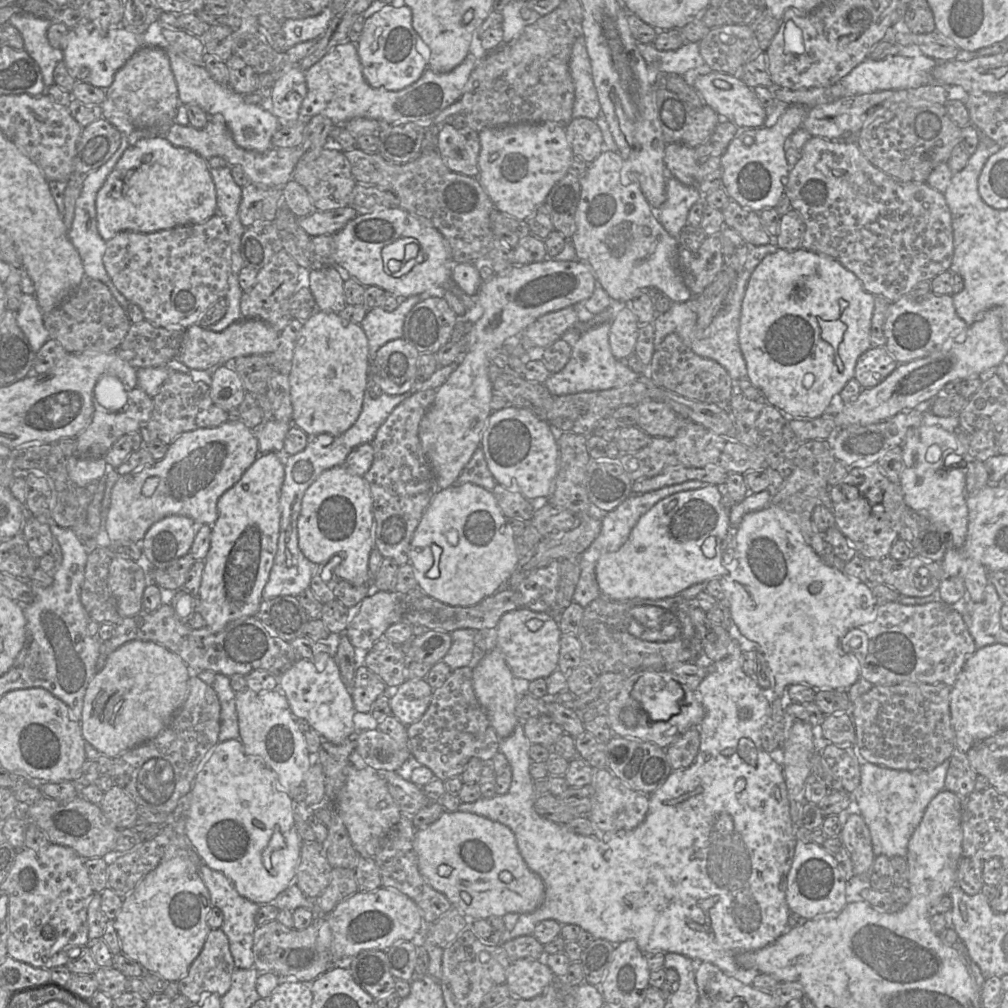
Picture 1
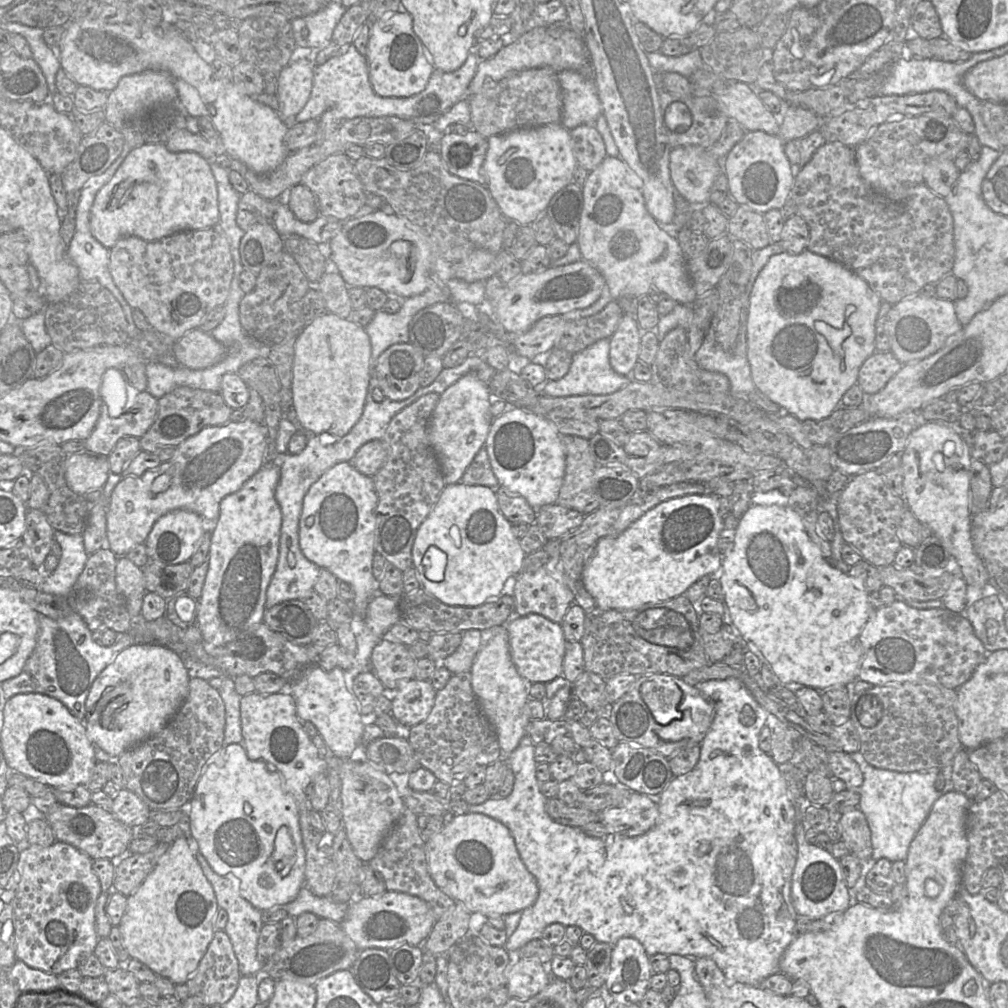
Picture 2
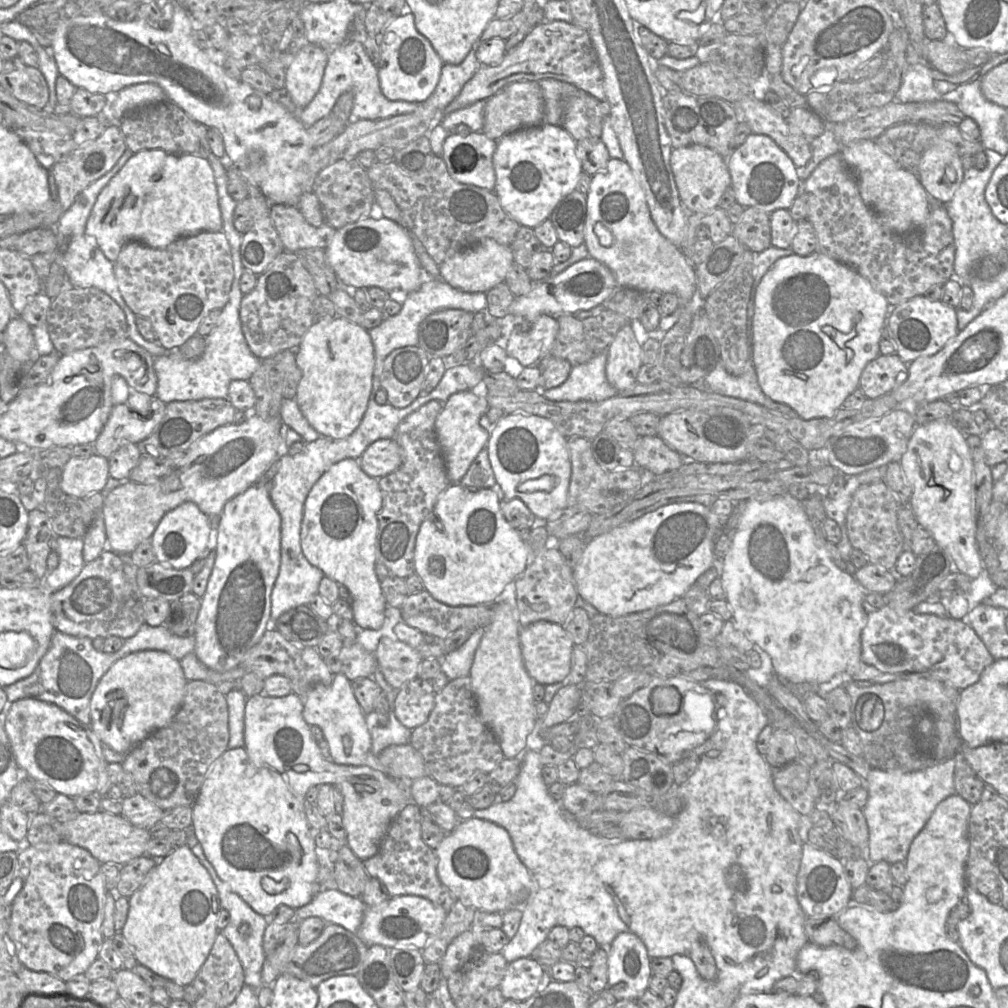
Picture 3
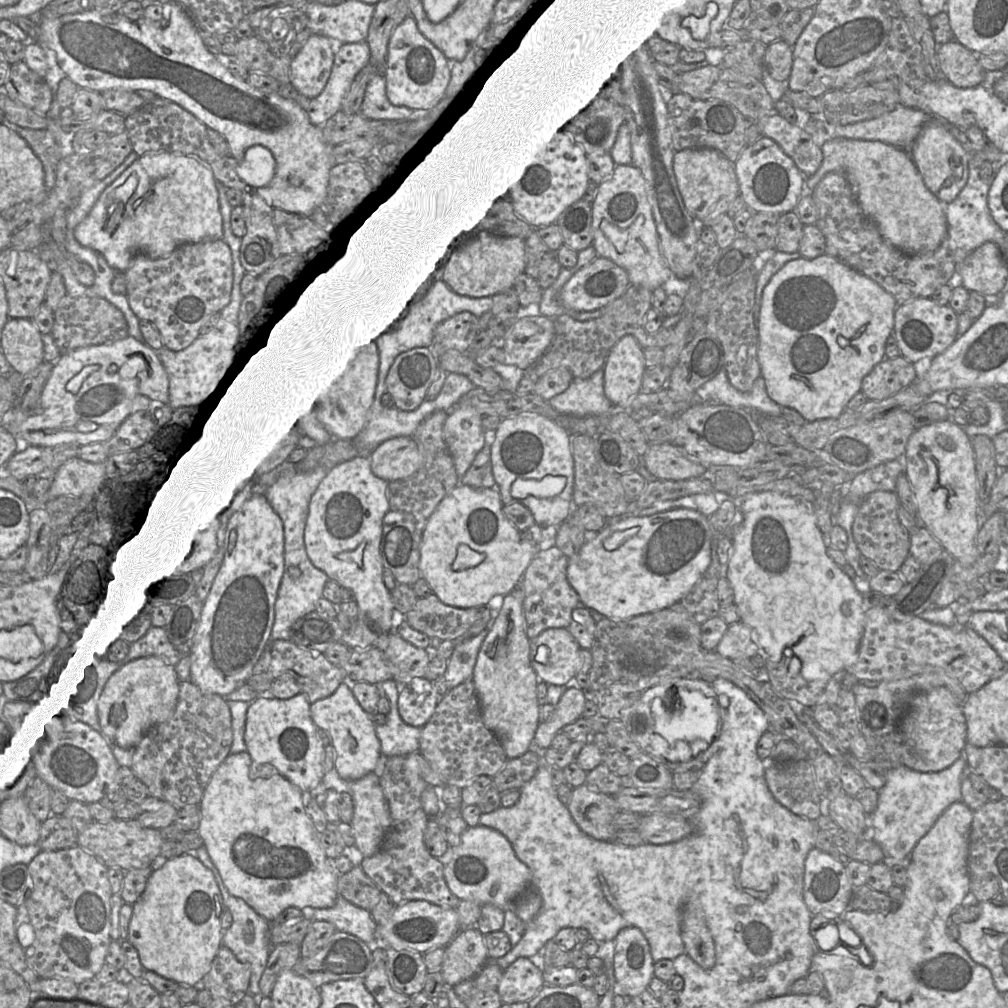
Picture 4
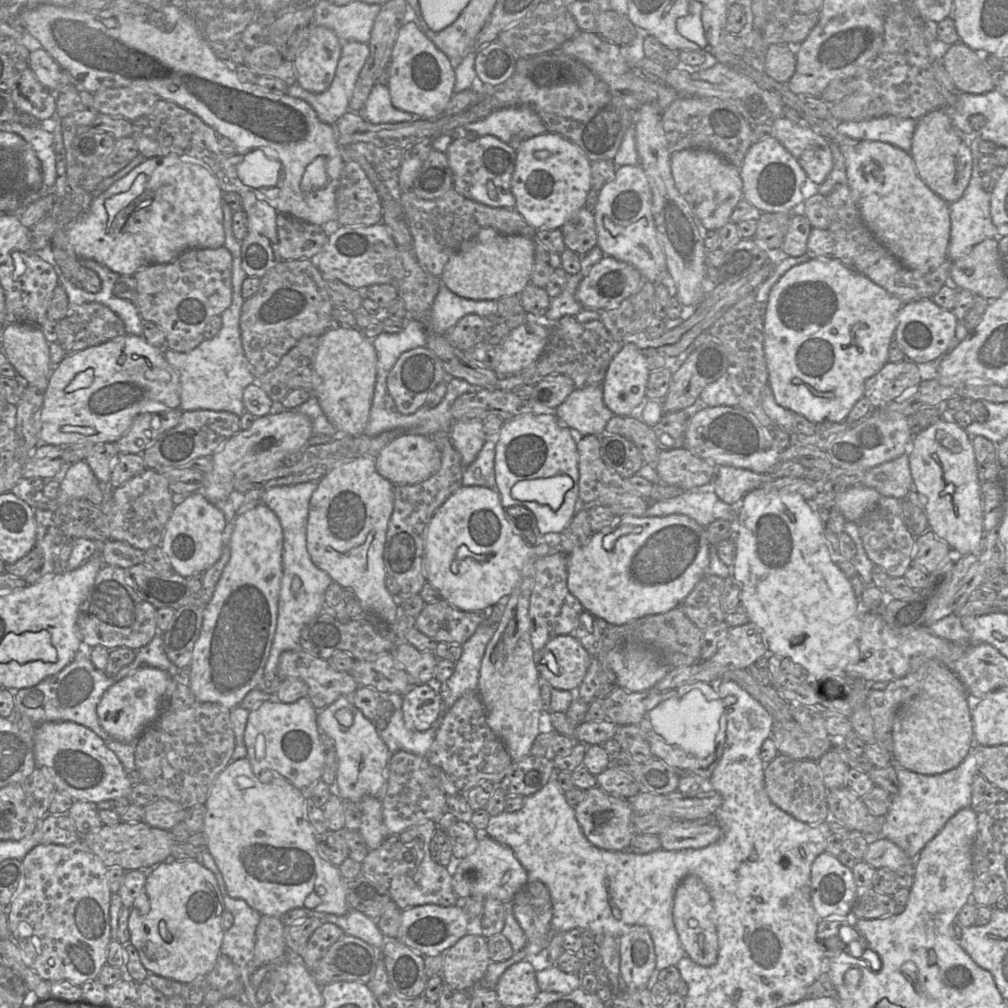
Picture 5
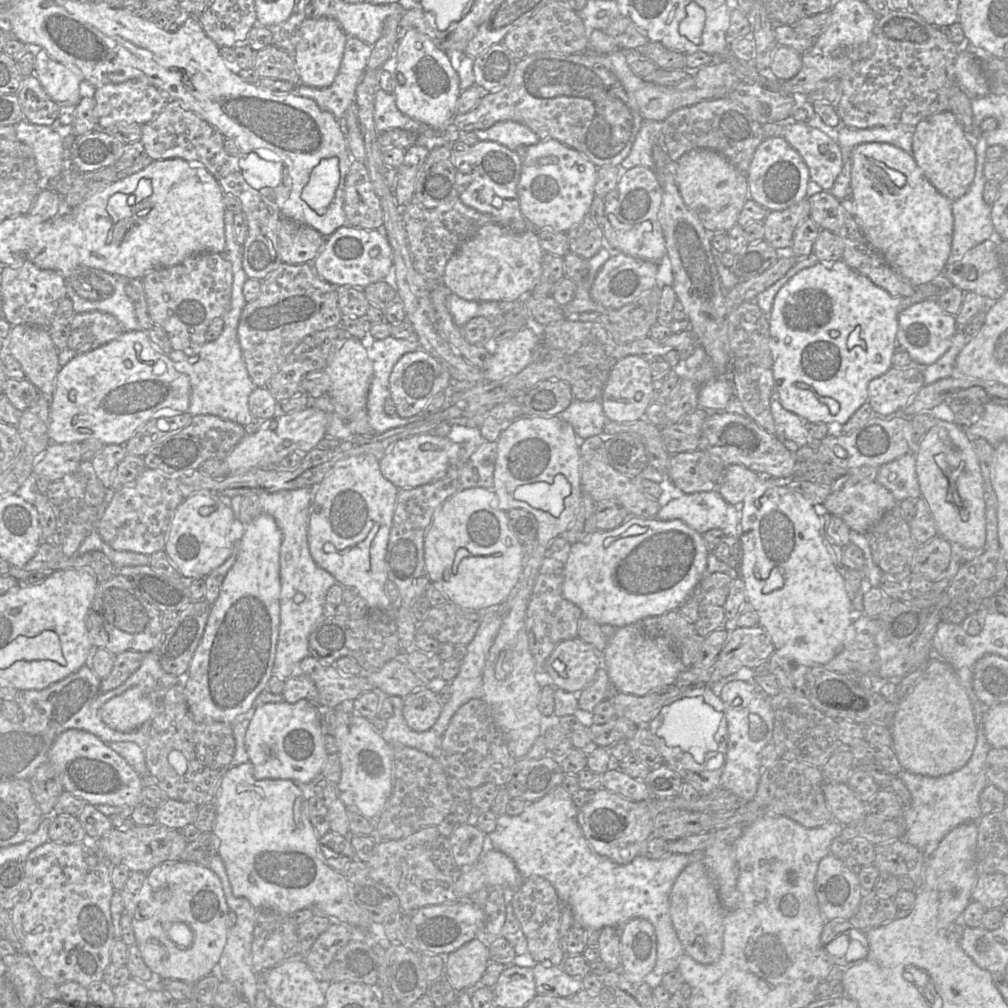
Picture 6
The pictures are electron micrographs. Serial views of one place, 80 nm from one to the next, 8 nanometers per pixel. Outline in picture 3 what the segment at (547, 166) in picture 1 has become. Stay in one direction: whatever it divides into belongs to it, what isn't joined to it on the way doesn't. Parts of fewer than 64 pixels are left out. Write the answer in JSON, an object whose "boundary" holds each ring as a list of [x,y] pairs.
{"boundary":[[[541,124],[507,134],[497,140],[493,155],[496,175],[494,192],[504,211],[522,226],[534,229],[549,219],[558,202],[577,187],[583,168],[576,154],[577,141],[561,125]]]}

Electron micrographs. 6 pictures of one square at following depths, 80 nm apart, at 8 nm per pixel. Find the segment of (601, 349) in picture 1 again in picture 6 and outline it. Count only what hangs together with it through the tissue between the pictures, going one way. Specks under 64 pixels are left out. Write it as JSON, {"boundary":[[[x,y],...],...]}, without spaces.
{"boundary":[[[574,399],[569,407],[558,416],[570,424],[575,434],[581,439],[601,436],[604,426],[609,422],[600,399],[593,401]]]}

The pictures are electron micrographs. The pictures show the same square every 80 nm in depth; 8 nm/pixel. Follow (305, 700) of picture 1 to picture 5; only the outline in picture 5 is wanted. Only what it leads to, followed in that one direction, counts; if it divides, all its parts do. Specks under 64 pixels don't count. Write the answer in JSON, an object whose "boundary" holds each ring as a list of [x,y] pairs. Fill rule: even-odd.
{"boundary":[[[340,696],[332,704],[318,710],[317,723],[319,729],[327,733],[334,740],[334,748],[338,756],[337,784],[341,799],[348,799],[360,803],[364,796],[381,798],[386,786],[386,772],[391,752],[381,739],[379,731],[372,721],[350,701],[351,696]],[[348,708],[353,714],[353,723],[350,727],[341,725],[336,712]]]}

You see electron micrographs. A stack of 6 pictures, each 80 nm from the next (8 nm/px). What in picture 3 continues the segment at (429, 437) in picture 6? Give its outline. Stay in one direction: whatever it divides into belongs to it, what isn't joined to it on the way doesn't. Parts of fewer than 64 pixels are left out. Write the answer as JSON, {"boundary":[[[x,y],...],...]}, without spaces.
{"boundary":[[[392,438],[380,439],[370,444],[358,461],[368,476],[379,479],[400,467],[401,448]]]}

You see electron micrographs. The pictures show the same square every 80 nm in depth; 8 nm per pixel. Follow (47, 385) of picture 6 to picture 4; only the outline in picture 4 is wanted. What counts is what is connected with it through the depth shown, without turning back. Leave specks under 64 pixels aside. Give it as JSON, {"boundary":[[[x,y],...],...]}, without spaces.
{"boundary":[[[32,319],[7,320],[1,330],[1,349],[12,370],[27,376],[44,361],[41,336]]]}

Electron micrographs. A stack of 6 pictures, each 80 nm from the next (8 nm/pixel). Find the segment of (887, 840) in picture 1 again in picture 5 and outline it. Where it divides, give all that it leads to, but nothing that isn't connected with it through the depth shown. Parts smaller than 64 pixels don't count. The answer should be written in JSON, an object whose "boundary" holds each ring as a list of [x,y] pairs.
{"boundary":[[[970,749],[957,767],[941,774],[915,773],[894,762],[892,766],[899,781],[899,791],[892,796],[880,838],[892,841],[909,857],[918,856],[952,816],[960,809],[970,808],[971,785],[975,775],[979,774],[974,750]]]}

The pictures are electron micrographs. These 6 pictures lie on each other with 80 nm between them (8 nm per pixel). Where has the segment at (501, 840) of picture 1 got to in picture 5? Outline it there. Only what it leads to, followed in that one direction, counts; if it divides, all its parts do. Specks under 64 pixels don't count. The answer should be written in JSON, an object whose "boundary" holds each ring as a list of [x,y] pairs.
{"boundary":[[[490,836],[479,838],[477,849],[466,858],[457,860],[452,855],[452,861],[446,868],[451,873],[454,892],[460,899],[483,895],[503,903],[512,902],[515,895],[528,882],[527,871],[518,861],[513,850]]]}

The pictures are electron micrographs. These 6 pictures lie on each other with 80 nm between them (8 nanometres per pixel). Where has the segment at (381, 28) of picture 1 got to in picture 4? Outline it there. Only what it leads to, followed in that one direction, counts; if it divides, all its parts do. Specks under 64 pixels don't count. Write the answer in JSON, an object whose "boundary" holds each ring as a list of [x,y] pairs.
{"boundary":[[[406,16],[389,39],[384,78],[386,96],[395,106],[429,110],[446,94],[450,79],[449,61],[419,32],[412,16]]]}

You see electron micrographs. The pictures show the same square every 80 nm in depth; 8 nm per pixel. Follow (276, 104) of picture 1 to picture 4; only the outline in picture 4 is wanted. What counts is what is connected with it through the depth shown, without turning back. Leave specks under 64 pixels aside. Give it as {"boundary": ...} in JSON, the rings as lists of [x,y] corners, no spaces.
{"boundary":[[[311,34],[290,63],[290,84],[298,93],[314,98],[324,89],[333,66],[336,43]]]}

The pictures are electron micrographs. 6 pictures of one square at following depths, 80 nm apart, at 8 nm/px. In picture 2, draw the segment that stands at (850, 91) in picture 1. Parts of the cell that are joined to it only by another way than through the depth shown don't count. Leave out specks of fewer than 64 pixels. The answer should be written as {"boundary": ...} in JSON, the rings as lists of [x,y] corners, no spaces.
{"boundary":[[[992,56],[990,57],[984,57],[983,59],[981,59],[980,61],[978,61],[977,63],[963,63],[963,64],[958,64],[958,63],[952,63],[952,62],[945,62],[945,61],[942,61],[942,60],[939,60],[939,59],[936,59],[936,58],[932,58],[932,59],[920,59],[920,58],[913,58],[911,60],[904,60],[904,59],[898,59],[894,62],[892,62],[890,65],[889,65],[889,76],[887,77],[886,81],[884,82],[883,86],[881,87],[880,91],[879,91],[879,95],[910,95],[910,94],[918,94],[918,93],[925,93],[925,92],[929,92],[929,91],[932,91],[932,90],[939,90],[939,91],[944,91],[946,92],[947,94],[951,95],[955,101],[957,102],[957,105],[959,107],[963,107],[965,108],[969,113],[970,115],[972,116],[973,118],[973,121],[974,121],[974,124],[975,124],[975,132],[974,134],[977,136],[981,146],[989,146],[990,148],[994,149],[994,150],[997,150],[997,151],[1002,151],[1005,147],[996,139],[994,138],[991,133],[988,131],[987,127],[985,126],[984,124],[984,121],[982,119],[982,116],[981,116],[981,108],[982,108],[982,104],[983,102],[981,100],[979,100],[976,96],[974,96],[963,84],[963,77],[965,75],[965,73],[970,70],[972,67],[974,67],[976,64],[980,63],[980,62],[983,62],[983,61],[986,61],[986,60],[989,60],[989,59],[992,59]]]}

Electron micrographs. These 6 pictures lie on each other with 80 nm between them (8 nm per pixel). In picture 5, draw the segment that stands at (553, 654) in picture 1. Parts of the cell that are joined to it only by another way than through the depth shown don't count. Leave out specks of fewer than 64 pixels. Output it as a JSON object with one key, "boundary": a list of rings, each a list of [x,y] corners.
{"boundary":[[[573,634],[556,636],[548,641],[539,652],[534,652],[534,662],[540,676],[547,680],[553,688],[560,690],[570,691],[579,687],[590,661],[591,655]]]}

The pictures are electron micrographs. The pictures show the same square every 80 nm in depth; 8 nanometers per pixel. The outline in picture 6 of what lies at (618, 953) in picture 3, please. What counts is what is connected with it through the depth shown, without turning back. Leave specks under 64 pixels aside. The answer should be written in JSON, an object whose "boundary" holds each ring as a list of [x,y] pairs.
{"boundary":[[[633,918],[620,928],[621,971],[629,981],[649,980],[656,965],[655,929],[644,918]]]}

